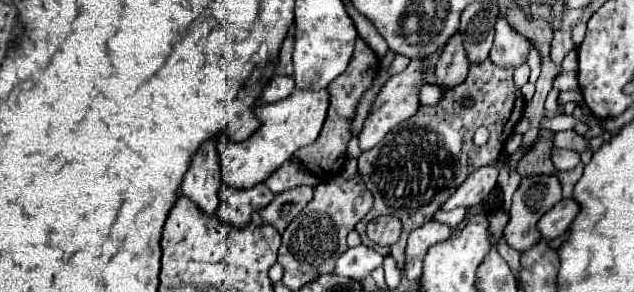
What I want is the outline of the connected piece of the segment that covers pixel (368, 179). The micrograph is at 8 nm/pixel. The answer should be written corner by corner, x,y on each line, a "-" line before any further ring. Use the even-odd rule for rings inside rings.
491,60
471,66
467,80
455,88
445,88
443,100
437,106
421,106
413,118
401,122
395,130
389,130
379,146
373,146
367,154
359,156
359,172
373,194
373,208
359,220
355,230
363,232
367,222
383,212
397,216
403,222
401,238
389,246
385,254
403,270
409,232
429,222
443,202
461,186
467,174
497,160
505,140
523,118
523,108
525,98
513,82
513,68
499,68
-
465,100
473,102
465,106
-
481,126
489,130
489,140
485,146
475,146
473,134

